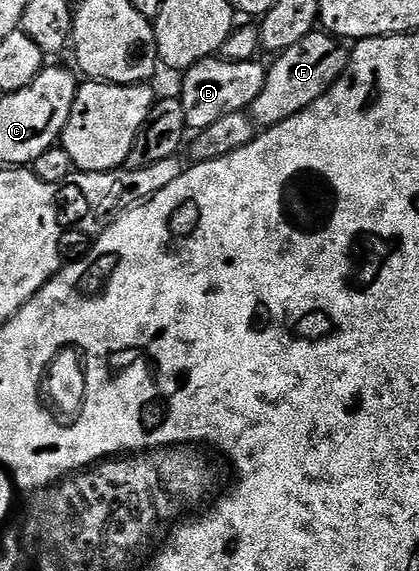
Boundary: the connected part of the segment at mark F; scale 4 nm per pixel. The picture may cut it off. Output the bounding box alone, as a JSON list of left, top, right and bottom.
[248,30,348,128]

